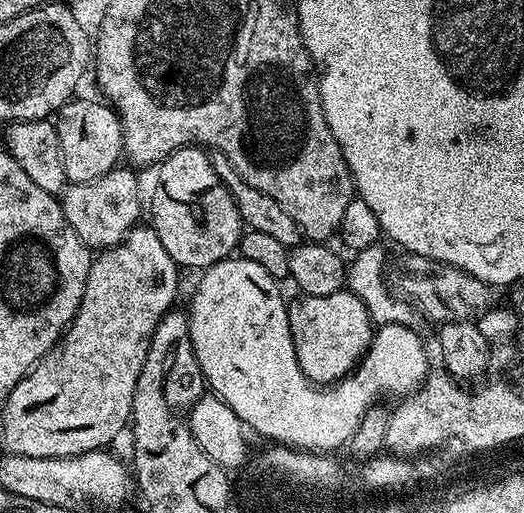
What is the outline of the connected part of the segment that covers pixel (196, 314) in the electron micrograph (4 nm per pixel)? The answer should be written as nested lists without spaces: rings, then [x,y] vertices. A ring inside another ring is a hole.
[[[231,257],[222,259],[219,263],[213,263],[211,267],[205,268],[201,272],[202,275],[198,279],[198,284],[194,287],[194,296],[190,299],[190,307],[188,306],[188,314],[190,317],[190,340],[192,341],[192,349],[196,361],[202,370],[202,378],[205,386],[209,388],[218,398],[223,399],[228,405],[228,409],[232,409],[232,413],[236,413],[236,417],[240,417],[240,421],[251,432],[254,431],[258,435],[263,435],[264,440],[273,441],[275,444],[282,444],[288,447],[296,447],[301,451],[317,451],[317,452],[337,452],[337,447],[345,448],[353,439],[354,435],[360,429],[360,425],[364,421],[367,411],[375,406],[385,395],[398,395],[397,397],[405,397],[421,387],[422,382],[426,380],[426,376],[431,374],[432,367],[426,360],[426,347],[422,344],[422,339],[417,334],[415,328],[406,327],[404,324],[384,324],[379,326],[374,333],[374,339],[370,342],[370,350],[362,356],[357,367],[353,372],[346,376],[345,379],[339,379],[333,385],[315,385],[310,382],[310,378],[300,369],[300,365],[296,361],[296,349],[292,341],[292,333],[290,332],[290,312],[288,310],[287,300],[282,300],[282,291],[279,280],[275,279],[268,273],[268,269],[263,265],[258,265],[254,261],[250,261],[243,257]]]

